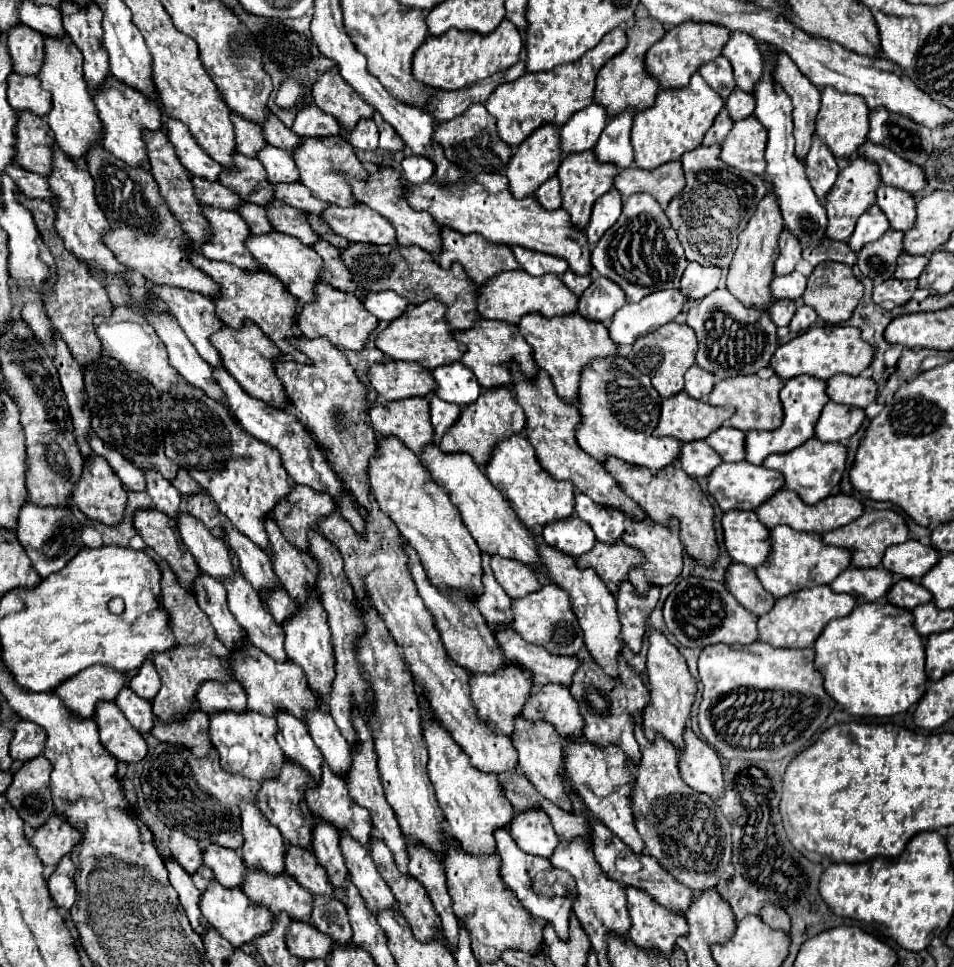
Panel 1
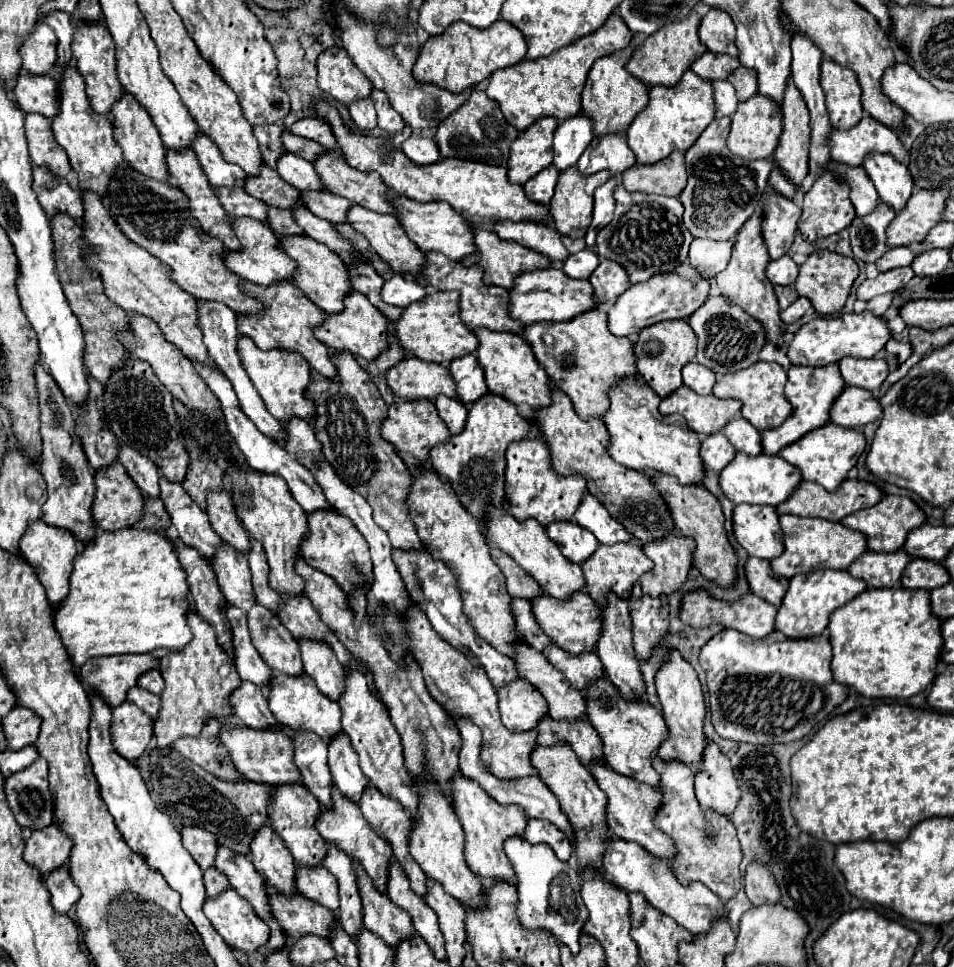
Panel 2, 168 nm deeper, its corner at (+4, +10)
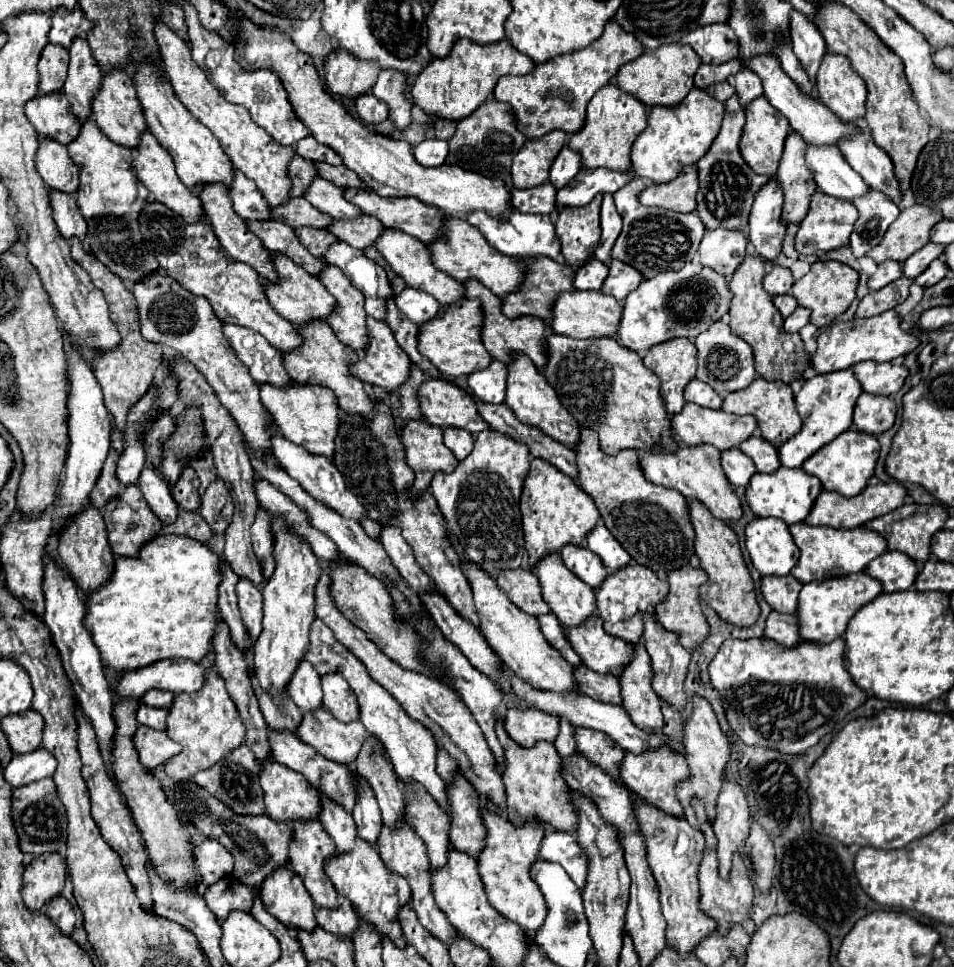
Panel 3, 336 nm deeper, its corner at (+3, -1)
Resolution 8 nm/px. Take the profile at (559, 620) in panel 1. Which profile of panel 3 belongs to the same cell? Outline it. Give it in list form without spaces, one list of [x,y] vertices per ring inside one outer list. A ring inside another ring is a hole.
[[[592,615],[578,627],[566,629],[564,635],[582,663],[596,673],[612,673],[618,677],[622,667],[630,661],[632,645],[624,639],[608,635],[602,629],[602,619],[598,615]]]

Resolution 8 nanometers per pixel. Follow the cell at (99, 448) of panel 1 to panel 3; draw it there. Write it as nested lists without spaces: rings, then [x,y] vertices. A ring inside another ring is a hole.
[[[144,467],[142,473],[140,473],[140,477],[138,477],[138,483],[136,483],[136,485],[140,487],[140,491],[142,491],[142,495],[146,497],[150,509],[156,513],[156,517],[158,517],[162,523],[174,523],[174,521],[176,521],[178,505],[176,505],[176,501],[172,499],[166,481],[158,475],[156,469]]]

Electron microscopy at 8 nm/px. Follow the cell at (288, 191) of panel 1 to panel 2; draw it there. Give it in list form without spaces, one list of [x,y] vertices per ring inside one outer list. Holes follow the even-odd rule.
[[[331,192],[303,194],[303,202],[315,216],[329,220],[331,224],[345,224],[347,222],[347,210],[353,206],[351,200],[335,196]]]

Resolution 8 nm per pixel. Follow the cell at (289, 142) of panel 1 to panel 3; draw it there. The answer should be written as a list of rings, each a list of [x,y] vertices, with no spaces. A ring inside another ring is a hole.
[[[314,163],[316,165],[316,171],[320,177],[332,181],[334,185],[338,187],[366,187],[358,175],[354,175],[346,165],[340,165],[340,167],[334,167],[334,165],[328,165],[328,163]]]

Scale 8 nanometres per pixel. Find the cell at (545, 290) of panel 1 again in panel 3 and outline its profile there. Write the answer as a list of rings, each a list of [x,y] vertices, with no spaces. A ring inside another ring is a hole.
[[[562,291],[554,299],[552,305],[552,321],[550,331],[558,335],[568,335],[574,339],[590,339],[590,337],[612,337],[618,327],[618,319],[622,317],[622,303],[610,295],[600,291]]]

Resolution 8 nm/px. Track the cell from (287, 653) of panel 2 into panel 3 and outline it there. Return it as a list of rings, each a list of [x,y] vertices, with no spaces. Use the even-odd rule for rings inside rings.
[[[300,661],[290,683],[286,685],[288,695],[302,711],[312,711],[318,705],[322,707],[322,689],[320,689],[320,675],[310,667],[310,663]]]

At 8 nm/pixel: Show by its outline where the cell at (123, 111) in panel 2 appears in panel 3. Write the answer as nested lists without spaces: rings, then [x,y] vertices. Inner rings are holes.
[[[144,131],[140,135],[138,147],[134,149],[134,161],[132,161],[138,179],[146,185],[146,189],[152,193],[152,197],[158,203],[164,203],[166,207],[170,207],[172,211],[178,211],[178,215],[182,215],[184,219],[204,219],[202,213],[202,205],[198,201],[198,197],[194,195],[194,191],[190,191],[176,175],[174,171],[174,161],[172,155],[154,139],[154,135],[150,131]]]

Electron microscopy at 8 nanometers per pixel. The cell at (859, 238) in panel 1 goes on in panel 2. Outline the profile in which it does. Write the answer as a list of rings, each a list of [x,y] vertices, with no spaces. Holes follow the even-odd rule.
[[[829,162],[825,166],[825,170],[833,172],[833,174],[839,174],[839,172],[845,172],[843,174],[843,184],[847,184],[851,188],[851,202],[857,210],[857,216],[865,216],[869,212],[875,210],[877,206],[877,190],[873,186],[873,182],[869,180],[869,176],[865,176],[863,168],[849,168],[847,164],[833,164]]]

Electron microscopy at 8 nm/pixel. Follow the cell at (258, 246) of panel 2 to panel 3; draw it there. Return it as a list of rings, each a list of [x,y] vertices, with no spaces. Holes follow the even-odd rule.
[[[270,253],[274,259],[274,269],[278,273],[278,281],[266,281],[264,283],[264,293],[266,299],[270,301],[270,307],[278,311],[282,317],[286,317],[292,323],[302,323],[302,319],[324,319],[332,309],[334,309],[334,299],[328,295],[326,287],[320,283],[316,275],[310,275],[302,267],[290,261],[290,257],[282,253]]]

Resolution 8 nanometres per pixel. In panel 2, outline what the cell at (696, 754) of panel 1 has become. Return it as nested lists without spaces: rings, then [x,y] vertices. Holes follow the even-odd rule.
[[[709,742],[703,756],[703,770],[695,776],[695,792],[699,806],[723,816],[731,816],[741,800],[741,788],[737,786],[729,758]]]

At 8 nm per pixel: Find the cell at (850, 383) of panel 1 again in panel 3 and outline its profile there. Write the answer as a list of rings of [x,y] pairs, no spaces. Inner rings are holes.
[[[856,363],[852,371],[860,381],[862,391],[874,395],[896,393],[908,375],[906,367],[892,363]]]

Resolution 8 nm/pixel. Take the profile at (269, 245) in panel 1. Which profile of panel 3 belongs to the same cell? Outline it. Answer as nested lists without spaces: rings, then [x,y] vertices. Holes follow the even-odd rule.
[[[328,263],[326,267],[322,267],[318,279],[336,299],[336,307],[326,321],[332,325],[336,337],[344,345],[360,351],[362,347],[366,347],[364,295],[346,279],[346,275],[342,275],[338,267],[332,267]]]

